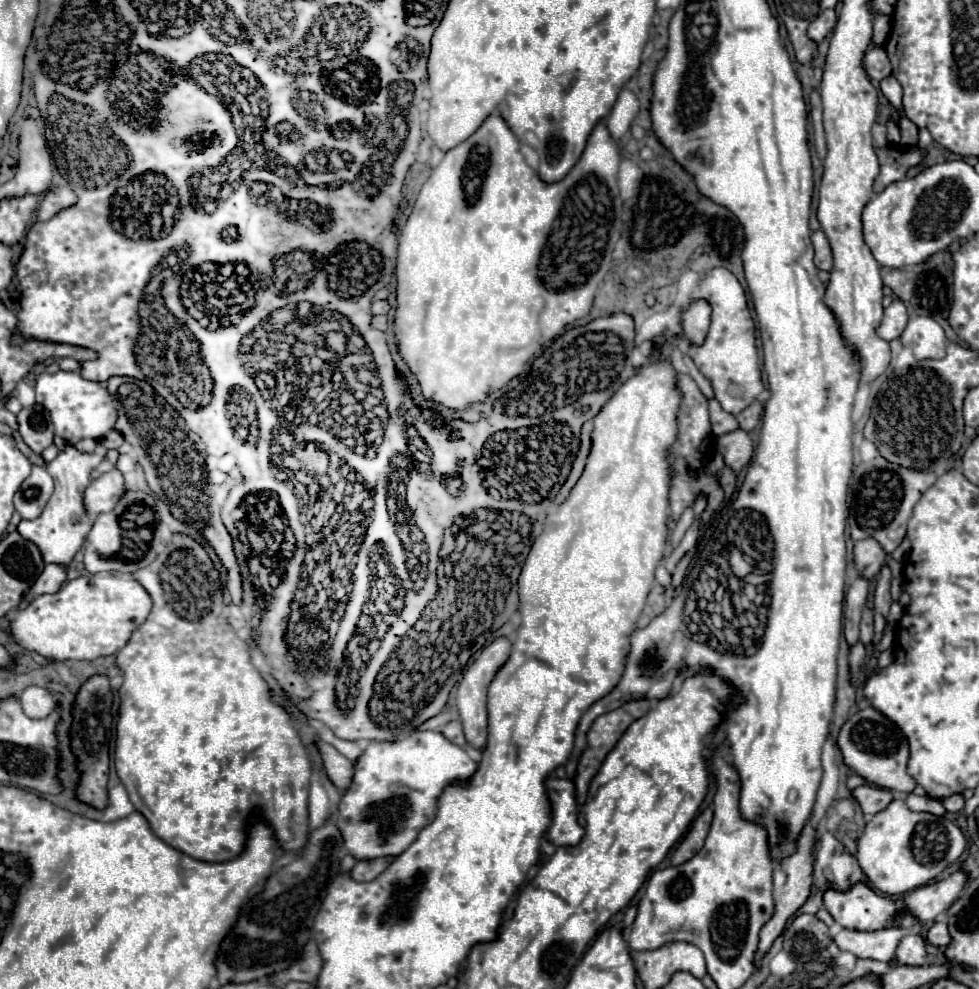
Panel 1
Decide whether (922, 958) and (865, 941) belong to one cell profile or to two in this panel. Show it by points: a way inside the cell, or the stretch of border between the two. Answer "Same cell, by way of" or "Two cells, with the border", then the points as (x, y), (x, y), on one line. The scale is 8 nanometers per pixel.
Two cells, with the border (895, 960), (895, 955), (898, 946), (902, 941), (902, 938), (904, 938), (904, 936), (907, 936), (911, 929)

